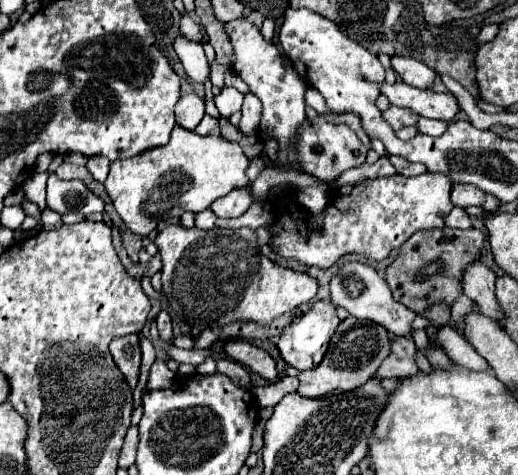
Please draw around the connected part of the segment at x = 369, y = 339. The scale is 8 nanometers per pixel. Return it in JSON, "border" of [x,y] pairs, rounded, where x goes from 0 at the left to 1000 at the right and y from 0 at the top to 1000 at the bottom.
{"border":[[[670,665],[654,682],[651,699],[643,703],[624,762],[608,779],[577,783],[577,792],[573,792],[577,796],[577,821],[573,825],[585,838],[616,838],[616,834],[627,834],[631,825],[643,825],[651,817],[662,825],[685,821],[724,787],[724,779],[747,754],[751,741],[755,741],[755,716],[751,716],[751,703],[739,686],[732,686],[724,678],[689,674],[681,665]]]}

